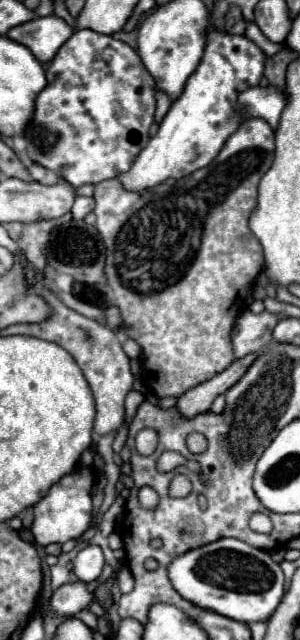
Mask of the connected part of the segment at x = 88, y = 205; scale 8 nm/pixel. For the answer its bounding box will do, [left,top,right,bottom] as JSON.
[74,197,94,219]

